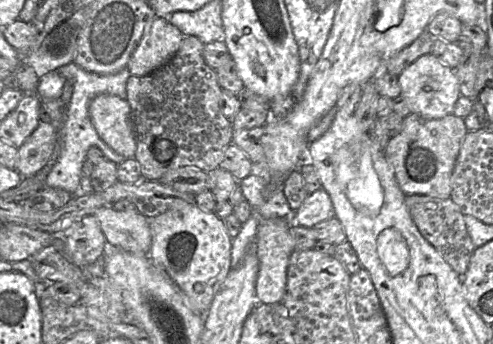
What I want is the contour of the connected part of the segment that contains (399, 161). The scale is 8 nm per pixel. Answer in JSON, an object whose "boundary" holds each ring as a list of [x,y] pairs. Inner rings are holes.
{"boundary":[[[417,114],[405,117],[402,130],[389,139],[384,150],[403,193],[450,198],[452,173],[467,133],[462,117],[448,115],[441,119],[427,119]]]}

